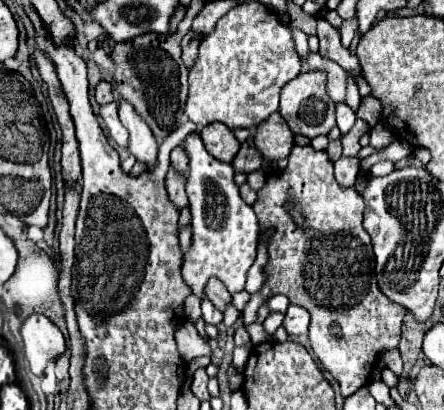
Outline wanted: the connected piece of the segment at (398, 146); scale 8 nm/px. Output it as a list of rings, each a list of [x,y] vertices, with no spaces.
[[[395,139],[395,141],[393,141],[391,145],[387,145],[383,151],[379,151],[379,153],[373,153],[373,155],[369,155],[367,159],[361,159],[361,171],[369,171],[369,167],[371,167],[373,163],[377,163],[377,161],[383,161],[383,159],[397,163],[399,159],[403,159],[403,157],[411,155],[411,149],[413,149],[413,147],[411,147],[409,143]]]

